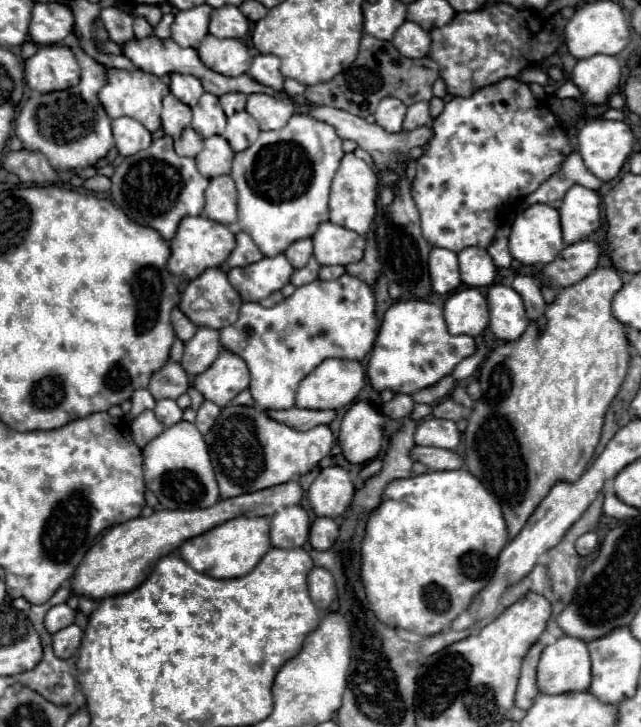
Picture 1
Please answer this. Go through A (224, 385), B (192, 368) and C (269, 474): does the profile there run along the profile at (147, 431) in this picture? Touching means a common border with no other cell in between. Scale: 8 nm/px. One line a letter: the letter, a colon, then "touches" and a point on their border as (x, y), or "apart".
A: apart
B: apart
C: apart

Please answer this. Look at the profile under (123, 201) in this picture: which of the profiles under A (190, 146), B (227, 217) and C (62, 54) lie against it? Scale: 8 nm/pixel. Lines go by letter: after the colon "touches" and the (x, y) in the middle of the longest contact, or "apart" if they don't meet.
A: touches (179, 154)
B: touches (204, 197)
C: apart

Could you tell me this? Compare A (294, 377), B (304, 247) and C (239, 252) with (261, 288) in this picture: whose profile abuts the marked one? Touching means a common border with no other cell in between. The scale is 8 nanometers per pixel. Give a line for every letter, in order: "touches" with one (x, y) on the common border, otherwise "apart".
A: touches (250, 301)
B: touches (288, 261)
C: touches (246, 265)

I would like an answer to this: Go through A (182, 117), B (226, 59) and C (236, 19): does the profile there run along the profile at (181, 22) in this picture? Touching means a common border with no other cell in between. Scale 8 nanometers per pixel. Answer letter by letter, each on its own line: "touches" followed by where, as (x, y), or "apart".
A: apart
B: touches (201, 42)
C: touches (209, 20)

